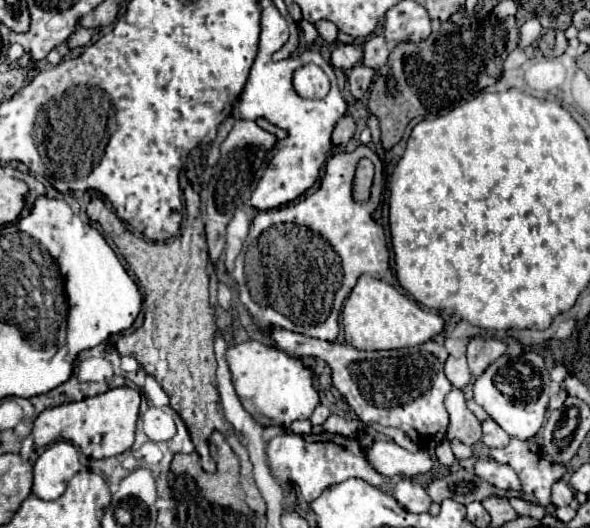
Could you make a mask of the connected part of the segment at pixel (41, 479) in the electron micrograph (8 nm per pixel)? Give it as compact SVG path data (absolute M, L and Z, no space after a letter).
M54 442L33 467L32 494L42 500L56 500L68 480L81 469L80 452L70 442Z

